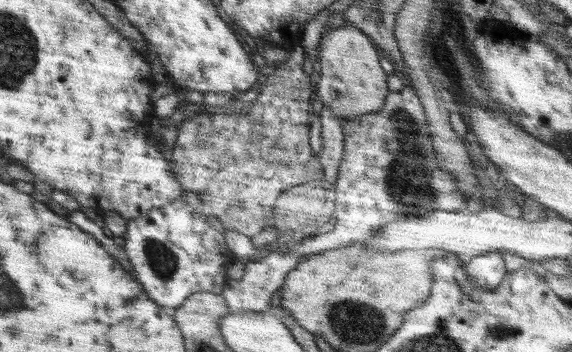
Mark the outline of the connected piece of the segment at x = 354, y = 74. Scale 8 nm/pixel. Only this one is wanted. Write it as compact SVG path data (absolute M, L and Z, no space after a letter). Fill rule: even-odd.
M350 22L347 25L339 29L333 29L326 36L322 36L320 54L318 55L318 62L321 63L322 70L314 86L316 94L322 101L322 107L327 107L337 119L351 121L351 119L359 117L359 114L379 111L389 94L389 88L387 88L388 75L385 74L379 64L379 54L375 51L375 47L366 34L356 29Z

